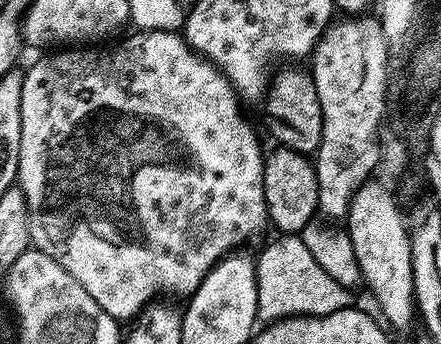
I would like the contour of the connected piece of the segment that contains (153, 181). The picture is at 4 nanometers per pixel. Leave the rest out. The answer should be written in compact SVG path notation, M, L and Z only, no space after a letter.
M143 31L133 32L133 37L128 37L125 41L117 43L113 49L108 49L105 53L99 53L96 47L64 47L59 51L49 52L41 61L36 61L25 72L22 77L22 139L20 140L20 162L18 163L18 171L16 172L18 184L21 191L26 195L26 207L28 208L28 222L30 223L30 235L32 236L31 244L39 249L41 253L50 255L59 263L66 272L78 279L78 283L82 283L82 287L86 287L86 295L90 295L90 299L94 299L94 303L98 303L98 307L102 307L102 311L106 311L106 315L116 318L117 322L131 322L133 318L139 315L145 307L153 304L163 293L184 293L191 295L196 288L202 283L204 276L211 271L213 267L225 256L232 253L243 241L248 241L251 237L256 237L264 228L269 228L268 208L266 207L266 195L264 194L264 158L265 150L260 150L260 141L256 138L256 129L250 122L244 118L244 113L240 110L242 106L241 98L236 92L236 88L231 85L228 78L212 64L207 61L199 53L195 53L188 46L188 42L184 40L179 32L171 33L170 31Z

